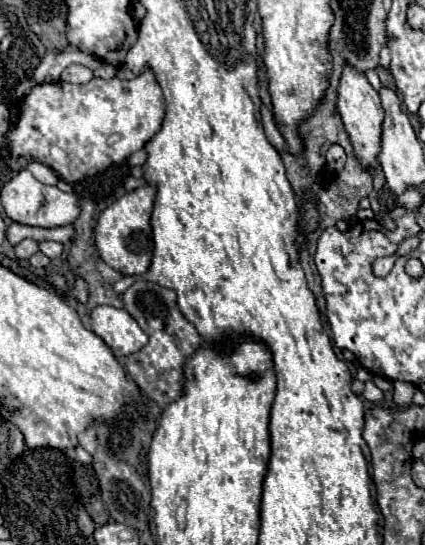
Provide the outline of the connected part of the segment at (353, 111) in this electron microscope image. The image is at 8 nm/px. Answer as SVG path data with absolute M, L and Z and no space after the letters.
M353 66L343 68L343 76L339 80L339 104L337 104L337 108L339 108L341 120L345 124L345 132L351 140L353 152L371 170L371 166L377 164L377 150L381 150L381 122L385 118L385 110L381 110L379 94L371 88L367 78L363 74L359 74Z

